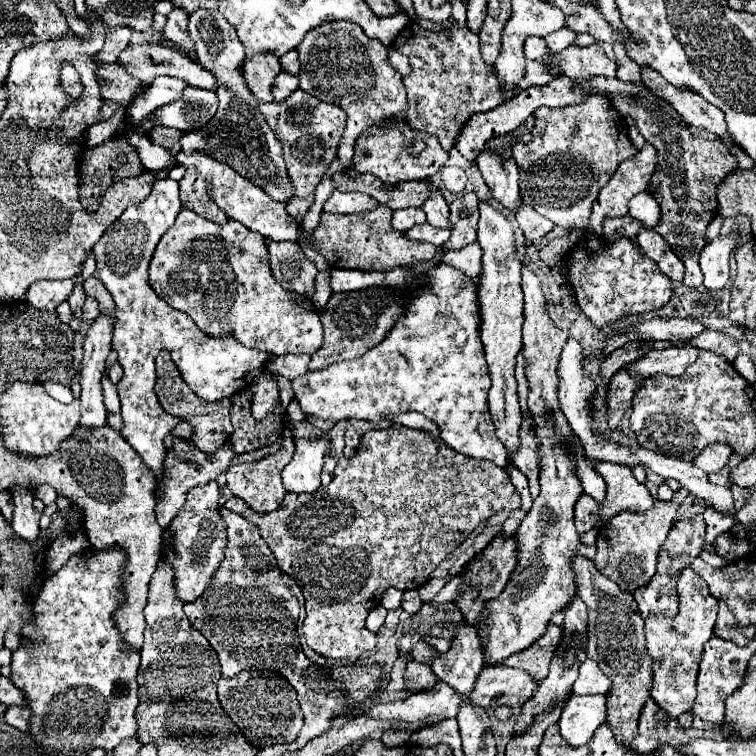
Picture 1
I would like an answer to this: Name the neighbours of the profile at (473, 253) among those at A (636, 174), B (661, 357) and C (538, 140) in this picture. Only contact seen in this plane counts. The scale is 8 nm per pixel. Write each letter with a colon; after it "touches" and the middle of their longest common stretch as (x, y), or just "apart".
A: apart
B: apart
C: apart

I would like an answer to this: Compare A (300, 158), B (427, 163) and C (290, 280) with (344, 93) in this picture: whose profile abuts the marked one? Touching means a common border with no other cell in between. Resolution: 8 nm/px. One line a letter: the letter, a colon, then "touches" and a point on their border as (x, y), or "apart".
A: touches (337, 145)
B: touches (358, 136)
C: touches (305, 257)

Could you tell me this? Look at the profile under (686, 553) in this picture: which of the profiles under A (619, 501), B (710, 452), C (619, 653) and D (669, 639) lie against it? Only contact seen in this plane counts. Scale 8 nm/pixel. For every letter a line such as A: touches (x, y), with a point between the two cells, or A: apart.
A: apart
B: apart
C: touches (637, 606)
D: touches (677, 600)

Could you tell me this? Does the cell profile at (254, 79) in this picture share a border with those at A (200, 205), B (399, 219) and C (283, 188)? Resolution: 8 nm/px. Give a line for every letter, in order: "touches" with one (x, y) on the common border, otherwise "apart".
A: apart
B: apart
C: touches (246, 82)

